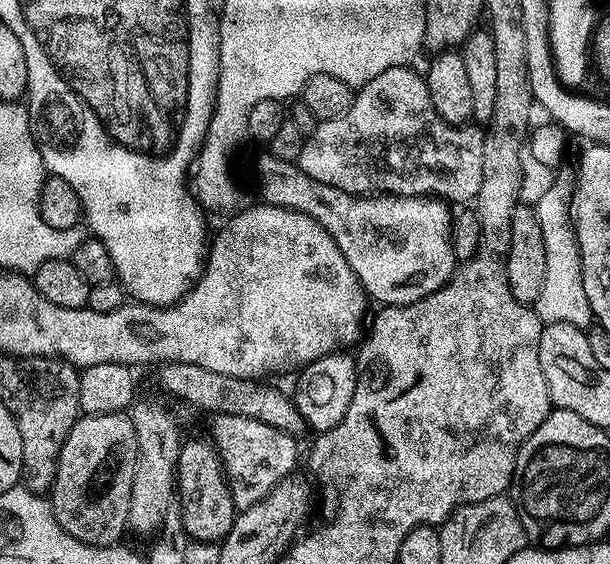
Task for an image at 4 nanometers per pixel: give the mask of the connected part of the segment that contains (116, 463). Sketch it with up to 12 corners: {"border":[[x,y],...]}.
{"border":[[80,416],[49,500],[87,545],[128,528],[130,416]]}

